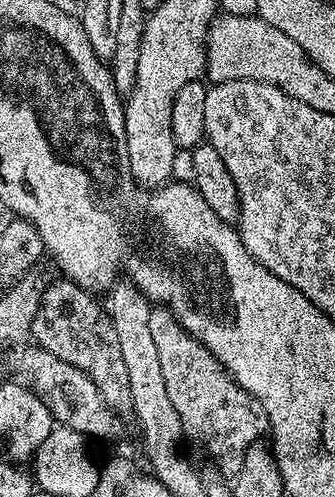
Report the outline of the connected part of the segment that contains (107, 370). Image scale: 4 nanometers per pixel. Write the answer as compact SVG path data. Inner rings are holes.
M58 277L51 287L49 284L42 292L42 300L36 309L30 333L37 346L60 357L60 361L68 361L68 365L76 365L76 369L88 373L88 377L92 377L92 381L100 389L100 397L104 397L104 401L112 410L116 413L126 413L132 405L132 388L128 385L128 369L124 365L120 340L116 337L116 329L112 329L112 321L106 315L103 304L94 299L97 298L91 292L78 287L71 279Z

